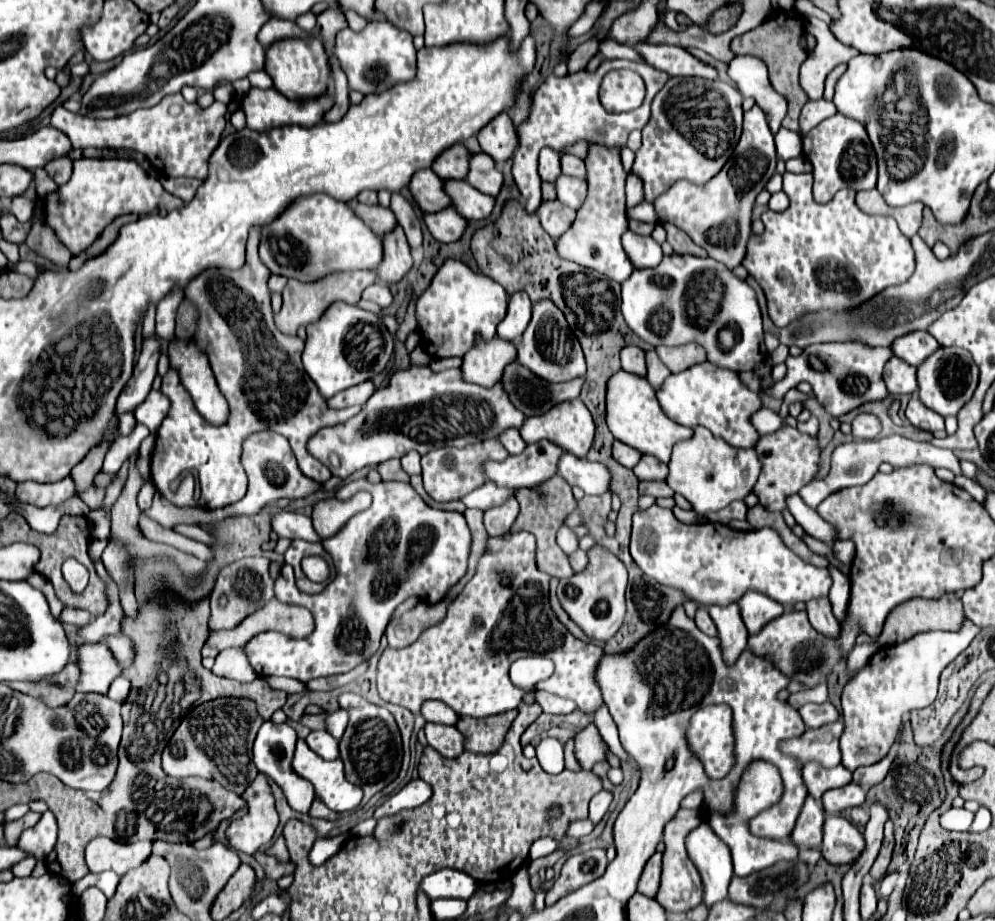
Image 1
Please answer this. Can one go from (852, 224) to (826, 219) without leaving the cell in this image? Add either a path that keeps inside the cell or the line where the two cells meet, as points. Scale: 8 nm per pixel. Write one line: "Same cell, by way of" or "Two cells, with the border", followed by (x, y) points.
Same cell, by way of (828, 217)

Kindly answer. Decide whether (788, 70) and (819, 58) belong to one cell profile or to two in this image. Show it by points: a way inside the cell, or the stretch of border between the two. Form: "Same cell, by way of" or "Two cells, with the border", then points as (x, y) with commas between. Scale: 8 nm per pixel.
Two cells, with the border (808, 54), (808, 58), (802, 63), (799, 70), (799, 82), (806, 95), (808, 95), (809, 100)

